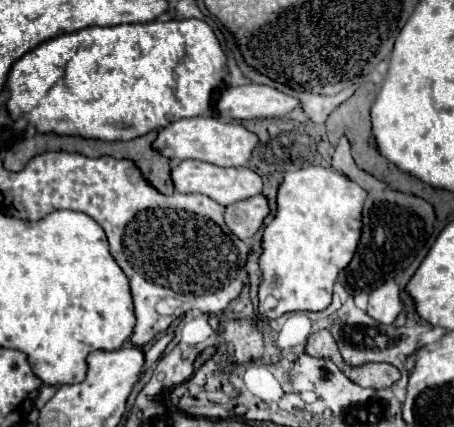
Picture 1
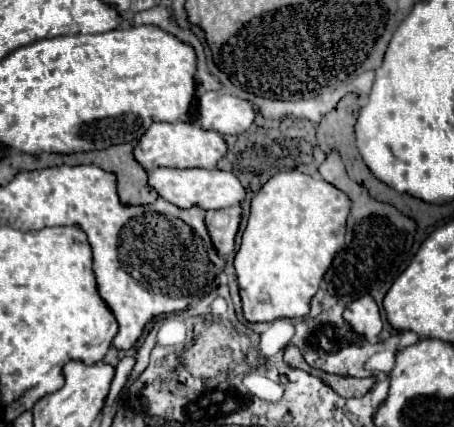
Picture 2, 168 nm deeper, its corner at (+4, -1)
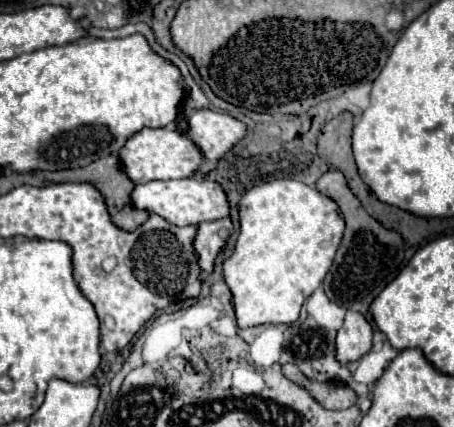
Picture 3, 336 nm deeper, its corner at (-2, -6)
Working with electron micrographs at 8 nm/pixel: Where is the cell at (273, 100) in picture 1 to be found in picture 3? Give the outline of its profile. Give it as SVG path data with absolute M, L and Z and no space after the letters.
M201 108L189 116L189 134L199 150L203 150L203 166L197 172L197 176L201 176L209 172L227 150L247 136L247 124L225 112Z

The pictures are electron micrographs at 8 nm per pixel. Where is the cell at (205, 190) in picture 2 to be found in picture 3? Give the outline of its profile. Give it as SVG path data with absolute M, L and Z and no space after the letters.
M181 178L181 180L163 180L163 182L145 182L137 184L133 194L133 206L145 208L149 212L155 212L163 218L167 218L171 224L177 226L189 226L189 224L201 224L207 220L217 220L229 214L231 206L227 200L225 190L221 184L213 180L201 180L201 178Z

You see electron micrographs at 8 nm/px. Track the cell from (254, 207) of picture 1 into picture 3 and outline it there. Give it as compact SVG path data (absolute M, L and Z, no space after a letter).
M229 216L199 224L199 234L195 236L195 250L199 254L199 266L205 274L213 272L219 252L225 248L233 230L233 220Z

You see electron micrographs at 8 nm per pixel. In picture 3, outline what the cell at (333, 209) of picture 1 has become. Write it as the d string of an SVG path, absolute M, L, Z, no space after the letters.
M281 178L251 188L239 202L239 214L241 232L235 244L235 252L229 260L223 262L223 274L227 286L233 292L239 328L297 322L303 302L321 286L343 238L345 220L337 202L321 194L315 186L307 186L291 178Z

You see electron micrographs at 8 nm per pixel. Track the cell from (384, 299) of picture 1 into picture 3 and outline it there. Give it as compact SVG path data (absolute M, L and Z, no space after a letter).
M349 310L345 324L337 332L337 358L339 362L355 362L373 346L373 326L361 312Z

